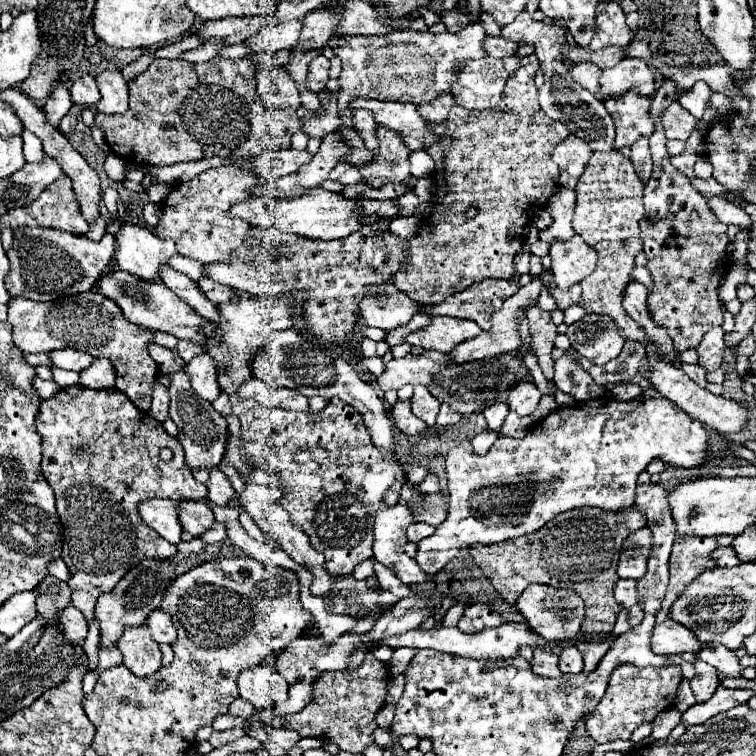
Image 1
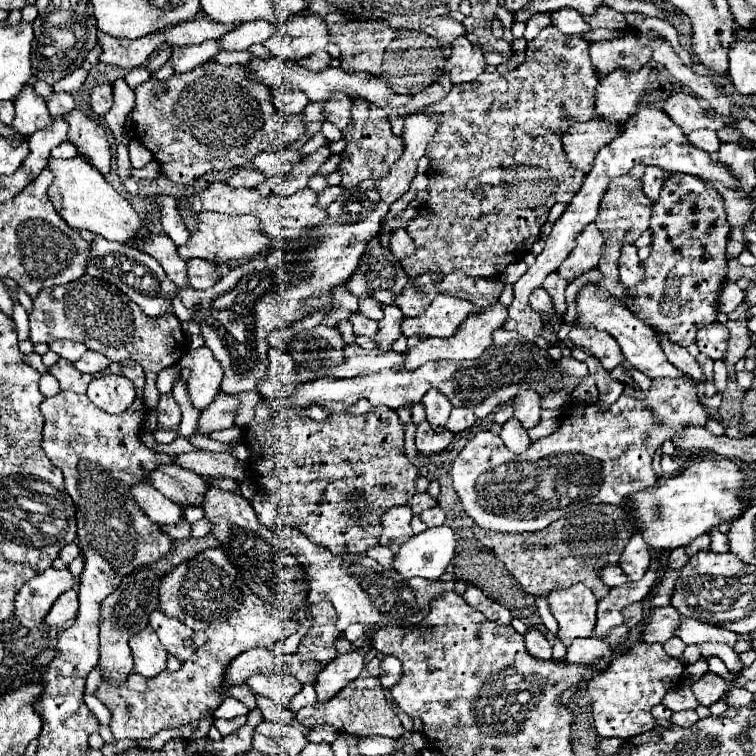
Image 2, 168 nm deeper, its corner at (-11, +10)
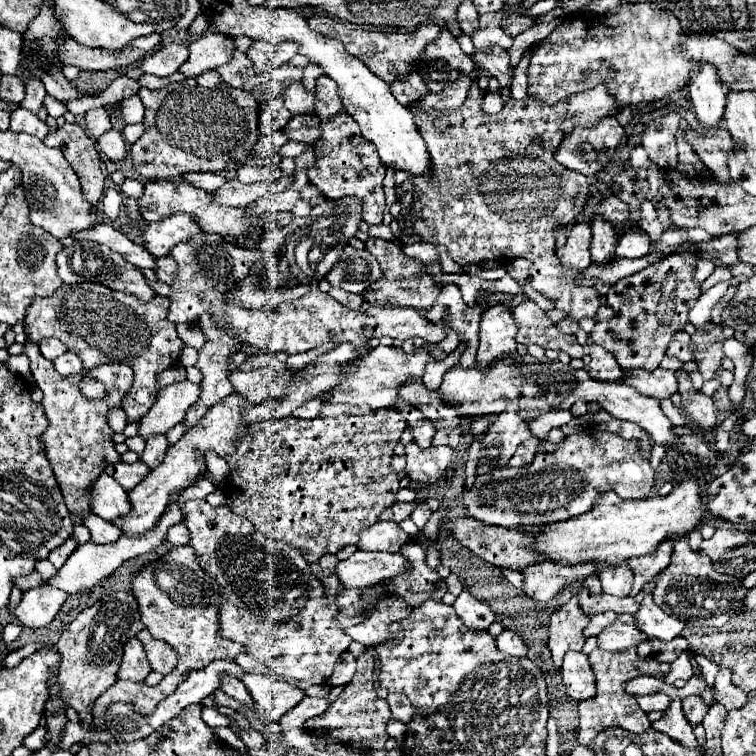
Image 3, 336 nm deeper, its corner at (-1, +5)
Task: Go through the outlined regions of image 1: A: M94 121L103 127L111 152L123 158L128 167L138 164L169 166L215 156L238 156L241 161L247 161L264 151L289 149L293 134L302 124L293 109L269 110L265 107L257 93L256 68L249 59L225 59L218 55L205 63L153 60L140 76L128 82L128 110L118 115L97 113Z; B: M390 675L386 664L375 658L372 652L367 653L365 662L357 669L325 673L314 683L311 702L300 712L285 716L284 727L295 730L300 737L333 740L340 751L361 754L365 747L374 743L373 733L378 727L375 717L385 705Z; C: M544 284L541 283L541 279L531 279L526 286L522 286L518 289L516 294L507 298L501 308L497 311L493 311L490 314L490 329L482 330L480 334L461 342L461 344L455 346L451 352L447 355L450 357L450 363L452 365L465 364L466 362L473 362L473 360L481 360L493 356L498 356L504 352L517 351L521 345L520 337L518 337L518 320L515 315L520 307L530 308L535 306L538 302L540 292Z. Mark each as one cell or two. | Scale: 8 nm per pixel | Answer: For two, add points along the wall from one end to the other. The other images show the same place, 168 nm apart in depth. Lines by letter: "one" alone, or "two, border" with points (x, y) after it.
A: one
B: one
C: one

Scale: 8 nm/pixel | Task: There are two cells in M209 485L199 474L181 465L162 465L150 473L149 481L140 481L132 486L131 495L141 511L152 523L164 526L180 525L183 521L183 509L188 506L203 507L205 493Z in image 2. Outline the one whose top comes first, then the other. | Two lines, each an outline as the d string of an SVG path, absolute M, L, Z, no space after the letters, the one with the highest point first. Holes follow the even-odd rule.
M162 465L150 473L149 482L169 500L183 509L188 506L203 507L209 485L199 474L181 465Z
M149 481L133 485L131 495L152 523L164 527L180 525L183 521L183 508L153 488Z

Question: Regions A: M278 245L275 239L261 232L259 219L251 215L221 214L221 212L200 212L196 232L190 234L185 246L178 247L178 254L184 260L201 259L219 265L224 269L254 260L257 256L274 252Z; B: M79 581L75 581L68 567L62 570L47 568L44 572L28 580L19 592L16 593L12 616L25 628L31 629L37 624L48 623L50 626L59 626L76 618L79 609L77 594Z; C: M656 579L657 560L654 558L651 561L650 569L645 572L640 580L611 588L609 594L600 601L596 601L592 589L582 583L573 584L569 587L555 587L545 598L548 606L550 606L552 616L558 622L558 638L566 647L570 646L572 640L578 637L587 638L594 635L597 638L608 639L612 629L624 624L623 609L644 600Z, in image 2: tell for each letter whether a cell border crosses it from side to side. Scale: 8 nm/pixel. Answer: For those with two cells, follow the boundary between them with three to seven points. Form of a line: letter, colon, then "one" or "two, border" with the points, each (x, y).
A: one
B: two, border (76, 589), (69, 588), (64, 591), (53, 602), (43, 618), (44, 620)
C: two, border (597, 601), (596, 618), (593, 634)

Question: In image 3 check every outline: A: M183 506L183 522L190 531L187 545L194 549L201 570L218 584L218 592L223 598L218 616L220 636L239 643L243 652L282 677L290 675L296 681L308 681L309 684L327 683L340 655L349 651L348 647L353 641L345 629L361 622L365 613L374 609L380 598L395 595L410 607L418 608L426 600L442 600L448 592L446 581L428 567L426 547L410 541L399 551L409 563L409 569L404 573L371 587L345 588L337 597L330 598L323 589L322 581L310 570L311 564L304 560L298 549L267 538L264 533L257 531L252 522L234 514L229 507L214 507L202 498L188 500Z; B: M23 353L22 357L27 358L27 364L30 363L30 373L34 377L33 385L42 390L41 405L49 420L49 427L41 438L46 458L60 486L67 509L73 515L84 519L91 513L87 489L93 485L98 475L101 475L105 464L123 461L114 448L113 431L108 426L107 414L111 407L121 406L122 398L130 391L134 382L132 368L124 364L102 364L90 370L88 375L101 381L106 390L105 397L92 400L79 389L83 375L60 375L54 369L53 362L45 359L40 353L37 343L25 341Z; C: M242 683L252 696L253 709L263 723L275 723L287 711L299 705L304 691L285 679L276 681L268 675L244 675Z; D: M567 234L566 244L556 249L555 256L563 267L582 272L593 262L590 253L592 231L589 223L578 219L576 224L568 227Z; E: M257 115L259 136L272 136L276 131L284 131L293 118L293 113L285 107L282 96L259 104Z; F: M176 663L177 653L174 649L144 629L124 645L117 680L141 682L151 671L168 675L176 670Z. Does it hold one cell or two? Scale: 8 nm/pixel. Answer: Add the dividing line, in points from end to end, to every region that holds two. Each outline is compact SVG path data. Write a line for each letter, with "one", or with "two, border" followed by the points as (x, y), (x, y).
A: one
B: one
C: one
D: one
E: one
F: two, border (135, 638), (143, 646), (147, 661), (152, 670)

